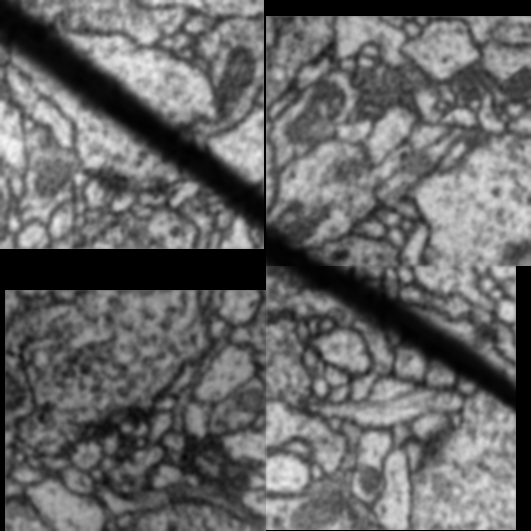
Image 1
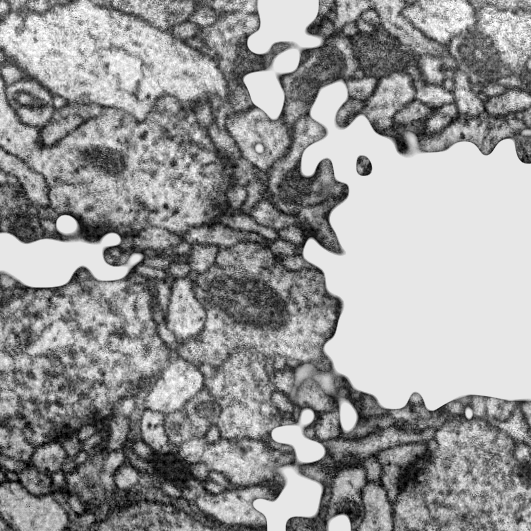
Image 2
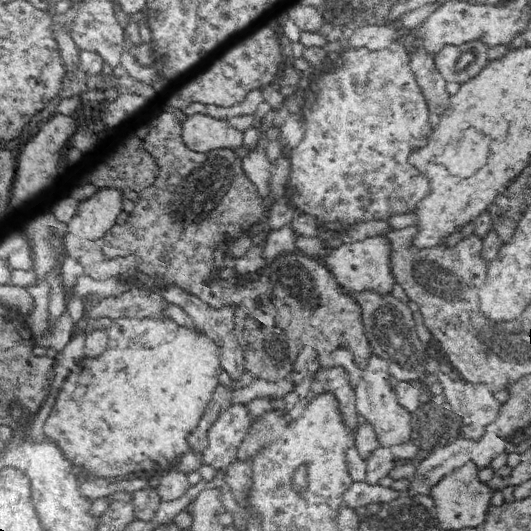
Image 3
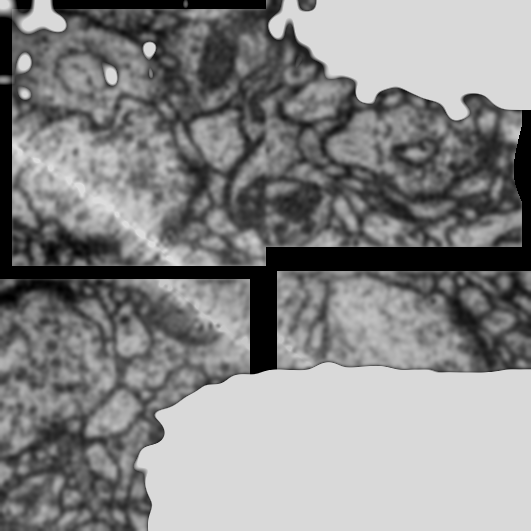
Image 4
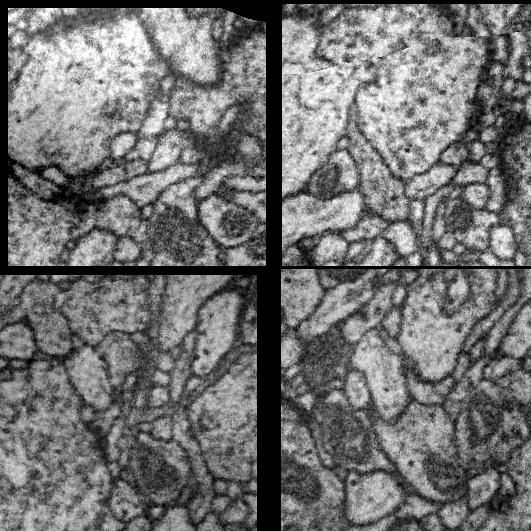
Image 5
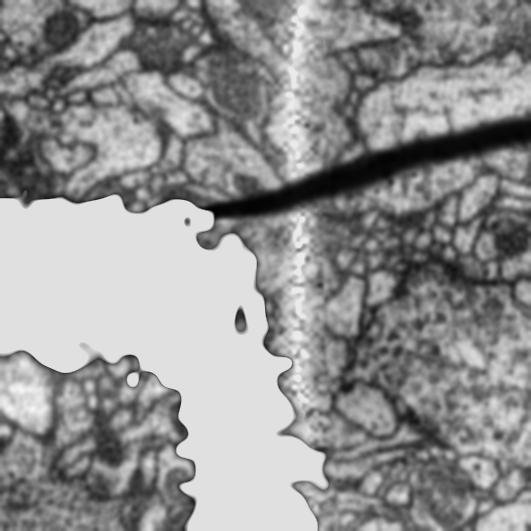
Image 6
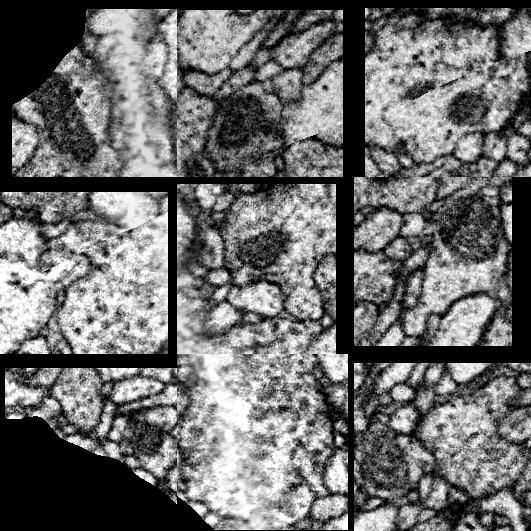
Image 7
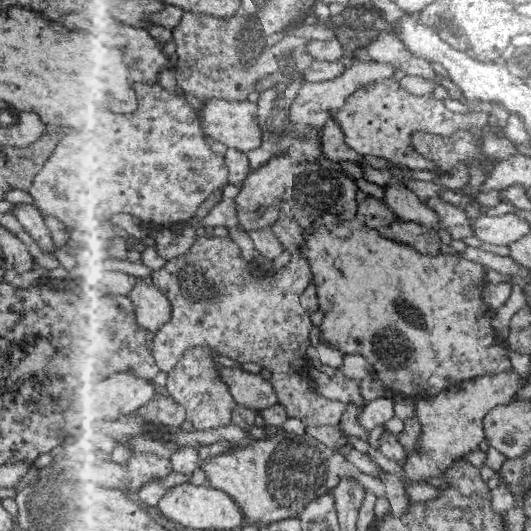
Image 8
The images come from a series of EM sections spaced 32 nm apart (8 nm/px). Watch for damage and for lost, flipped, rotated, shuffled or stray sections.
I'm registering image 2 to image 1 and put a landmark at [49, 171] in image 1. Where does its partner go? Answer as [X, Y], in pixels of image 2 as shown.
[24, 219]

